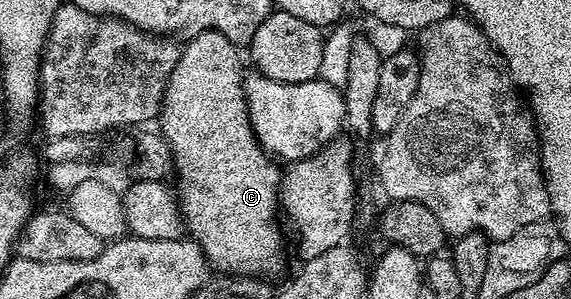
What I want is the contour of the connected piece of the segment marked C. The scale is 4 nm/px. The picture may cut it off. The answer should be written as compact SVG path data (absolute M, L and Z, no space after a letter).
M214 30L197 34L184 43L179 60L169 77L169 83L165 86L165 97L159 111L159 123L161 122L159 134L170 148L172 161L175 163L175 175L177 174L178 180L181 181L181 187L176 187L175 197L181 207L184 229L187 231L188 237L200 246L210 267L214 271L225 270L221 272L229 276L270 276L269 274L279 273L281 265L285 262L285 238L281 235L280 224L277 223L277 214L279 216L278 194L281 190L283 170L276 166L278 163L266 153L253 132L252 122L249 119L248 102L245 99L241 58L237 54L240 54L239 47L231 40L227 40L227 36Z

